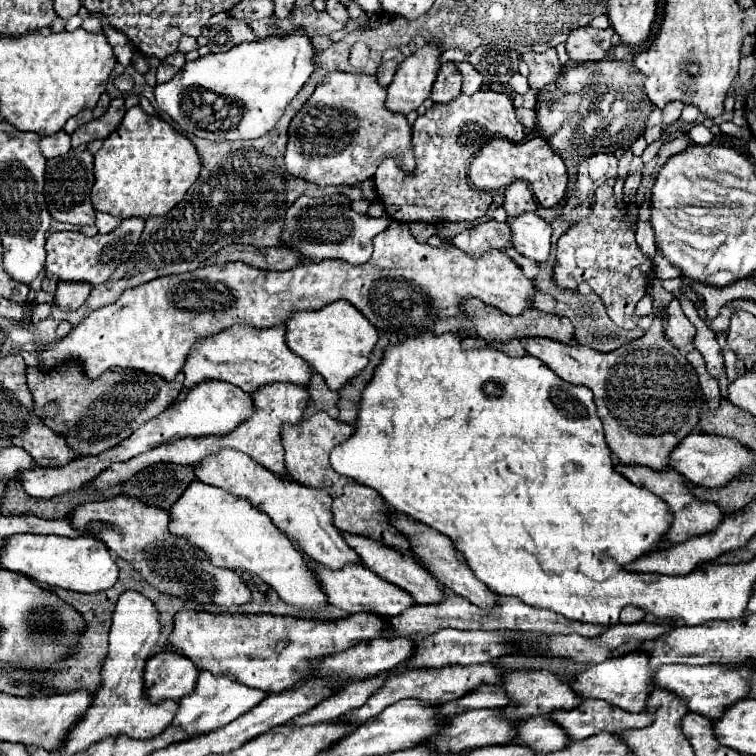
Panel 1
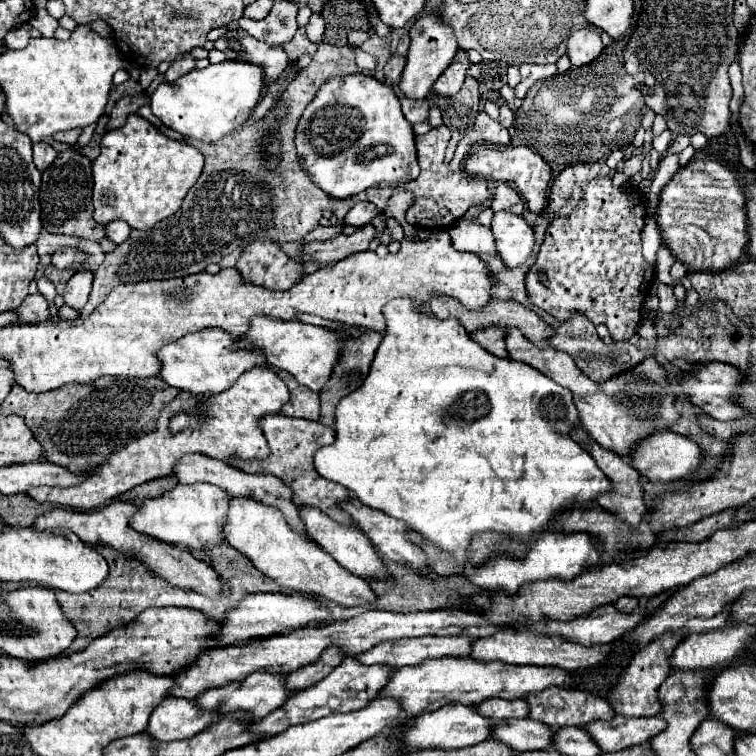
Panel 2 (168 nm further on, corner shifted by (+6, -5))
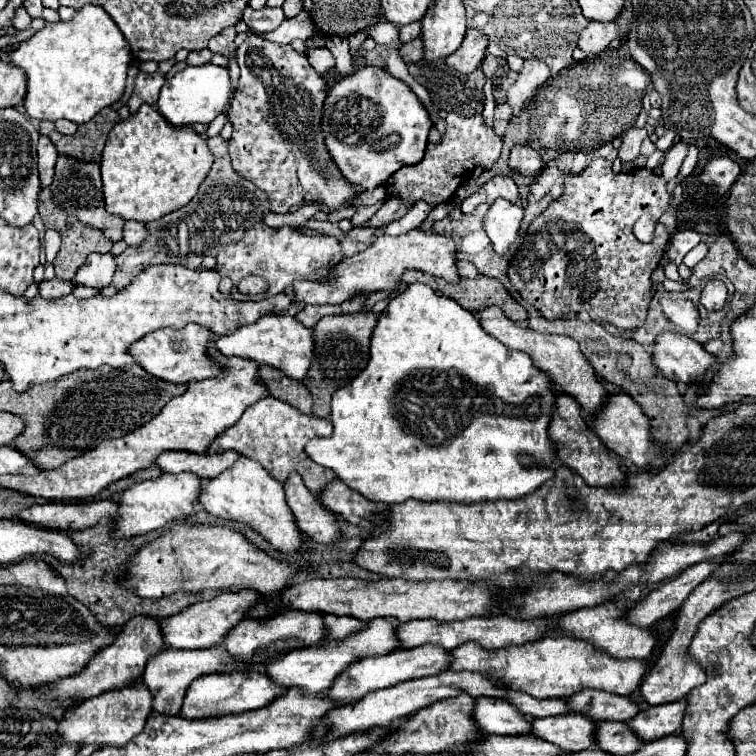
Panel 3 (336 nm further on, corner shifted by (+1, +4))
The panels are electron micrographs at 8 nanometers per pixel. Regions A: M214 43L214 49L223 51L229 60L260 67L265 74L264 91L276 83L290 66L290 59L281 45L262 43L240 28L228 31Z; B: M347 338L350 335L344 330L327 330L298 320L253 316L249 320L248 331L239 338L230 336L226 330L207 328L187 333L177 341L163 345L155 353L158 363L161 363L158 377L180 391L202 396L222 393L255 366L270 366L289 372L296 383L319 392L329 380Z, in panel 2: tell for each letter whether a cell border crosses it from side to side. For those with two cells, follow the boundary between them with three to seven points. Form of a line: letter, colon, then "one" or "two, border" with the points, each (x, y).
A: one
B: two, border (236, 338), (232, 342), (234, 349), (258, 349), (268, 365)

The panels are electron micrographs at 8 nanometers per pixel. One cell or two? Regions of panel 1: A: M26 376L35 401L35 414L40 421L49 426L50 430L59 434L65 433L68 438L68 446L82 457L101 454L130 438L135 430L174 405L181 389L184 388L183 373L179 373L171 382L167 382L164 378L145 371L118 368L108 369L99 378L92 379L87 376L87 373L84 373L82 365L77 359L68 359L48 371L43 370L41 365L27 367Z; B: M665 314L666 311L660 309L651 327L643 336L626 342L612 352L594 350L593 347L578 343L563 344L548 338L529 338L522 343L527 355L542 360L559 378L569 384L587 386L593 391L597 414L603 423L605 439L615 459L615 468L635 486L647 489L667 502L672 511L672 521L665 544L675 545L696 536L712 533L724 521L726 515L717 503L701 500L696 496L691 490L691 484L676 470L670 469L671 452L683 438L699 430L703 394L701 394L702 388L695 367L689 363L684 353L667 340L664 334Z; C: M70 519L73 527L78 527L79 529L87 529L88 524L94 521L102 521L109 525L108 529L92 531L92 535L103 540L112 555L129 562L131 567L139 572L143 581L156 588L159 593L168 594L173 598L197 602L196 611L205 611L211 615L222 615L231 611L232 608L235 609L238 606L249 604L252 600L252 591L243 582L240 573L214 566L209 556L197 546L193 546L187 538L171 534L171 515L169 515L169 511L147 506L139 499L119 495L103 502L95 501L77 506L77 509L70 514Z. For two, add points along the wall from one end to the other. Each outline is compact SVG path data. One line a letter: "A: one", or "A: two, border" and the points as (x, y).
A: one
B: two, border (615, 462), (624, 465), (645, 465), (650, 469), (669, 469)
C: one

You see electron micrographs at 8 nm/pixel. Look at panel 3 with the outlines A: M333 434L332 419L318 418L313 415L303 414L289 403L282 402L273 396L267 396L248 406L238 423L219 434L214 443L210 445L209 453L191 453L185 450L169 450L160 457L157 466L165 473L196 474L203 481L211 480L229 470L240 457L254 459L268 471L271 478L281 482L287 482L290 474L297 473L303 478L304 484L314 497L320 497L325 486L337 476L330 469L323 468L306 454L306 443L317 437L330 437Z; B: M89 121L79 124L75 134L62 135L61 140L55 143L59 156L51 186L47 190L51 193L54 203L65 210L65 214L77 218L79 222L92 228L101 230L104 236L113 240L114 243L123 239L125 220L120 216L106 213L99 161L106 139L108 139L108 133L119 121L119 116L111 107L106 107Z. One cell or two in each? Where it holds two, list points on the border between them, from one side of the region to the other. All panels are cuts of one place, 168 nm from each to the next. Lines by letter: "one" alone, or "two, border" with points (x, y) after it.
A: two, border (209, 453), (232, 449), (241, 456)
B: two, border (59, 154), (63, 153), (79, 159), (98, 162)

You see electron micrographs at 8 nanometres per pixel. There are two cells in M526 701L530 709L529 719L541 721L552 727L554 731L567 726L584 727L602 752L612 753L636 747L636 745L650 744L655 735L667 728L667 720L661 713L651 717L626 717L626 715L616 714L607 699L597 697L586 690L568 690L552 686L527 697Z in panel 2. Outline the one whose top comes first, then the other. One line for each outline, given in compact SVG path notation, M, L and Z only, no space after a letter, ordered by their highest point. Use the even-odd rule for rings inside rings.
M552 686L547 687L543 691L531 695L526 698L527 704L529 704L529 719L541 721L552 727L554 731L561 727L567 726L588 726L593 722L600 721L612 721L616 717L616 712L613 706L608 703L608 700L602 697L597 697L589 691L578 689L568 690L561 687Z
M616 714L612 721L593 722L584 726L602 752L617 752L650 744L651 739L667 728L662 714L651 717L626 717Z

